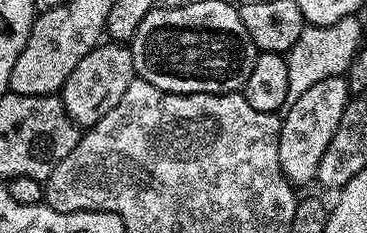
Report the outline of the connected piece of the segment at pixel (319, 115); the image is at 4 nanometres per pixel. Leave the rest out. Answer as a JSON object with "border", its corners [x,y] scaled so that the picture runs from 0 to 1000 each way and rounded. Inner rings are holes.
{"border":[[[940,330],[896,335],[872,343],[872,361],[850,361],[850,378],[839,378],[839,395],[828,395],[828,412],[777,476],[779,506],[774,489],[763,549],[763,721],[804,803],[820,807],[831,781],[853,785],[864,768],[872,687],[956,416]]]}

